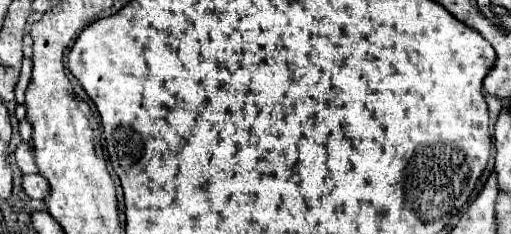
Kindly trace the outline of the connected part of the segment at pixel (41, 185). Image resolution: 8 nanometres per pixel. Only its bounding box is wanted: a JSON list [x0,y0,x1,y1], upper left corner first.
[21,174,49,200]

